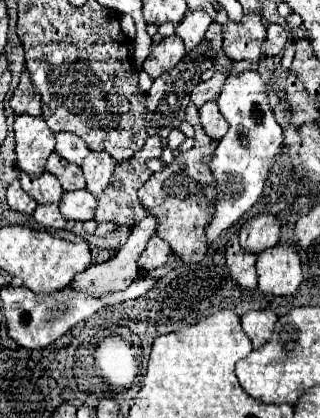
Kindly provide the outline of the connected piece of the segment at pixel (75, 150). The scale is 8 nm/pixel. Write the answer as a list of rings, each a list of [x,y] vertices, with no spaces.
[[[56,133],[56,151],[70,163],[82,165],[84,157],[90,153],[86,143],[72,133]]]

